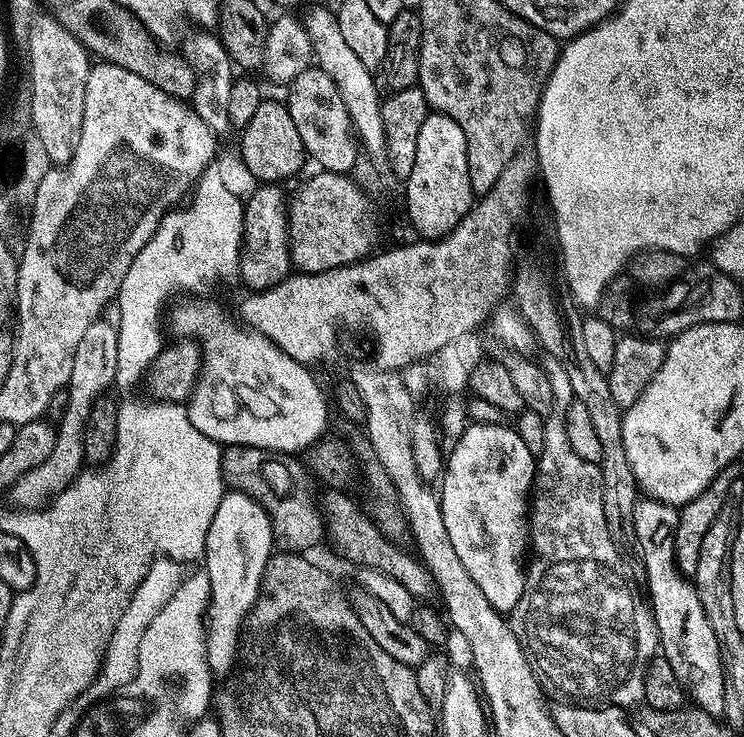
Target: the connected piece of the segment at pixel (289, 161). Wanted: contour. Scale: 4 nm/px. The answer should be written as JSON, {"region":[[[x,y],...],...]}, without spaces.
{"region":[[[264,99],[239,136],[240,160],[256,182],[284,182],[284,179],[294,175],[303,166],[304,160],[306,161],[302,137],[298,135],[294,118],[290,118],[290,110],[283,99]]]}

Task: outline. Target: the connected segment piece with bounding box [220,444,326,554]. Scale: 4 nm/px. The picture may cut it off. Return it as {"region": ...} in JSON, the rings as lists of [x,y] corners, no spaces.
{"region":[[[229,444],[221,451],[222,474],[229,489],[245,492],[266,510],[272,522],[272,539],[277,549],[307,553],[326,536],[326,515],[321,497],[316,497],[317,481],[307,463],[292,454],[271,452],[258,446]]]}

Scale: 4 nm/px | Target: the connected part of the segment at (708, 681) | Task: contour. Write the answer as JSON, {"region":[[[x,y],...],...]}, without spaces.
{"region":[[[651,498],[637,499],[633,510],[633,526],[636,535],[636,548],[639,558],[645,564],[643,579],[648,582],[646,596],[652,605],[652,617],[658,626],[660,648],[662,654],[674,666],[674,674],[678,674],[678,682],[682,682],[685,693],[694,699],[695,707],[709,712],[714,717],[724,716],[724,667],[720,657],[720,643],[714,638],[714,630],[710,630],[710,622],[706,618],[706,610],[702,610],[702,602],[696,593],[696,585],[683,578],[676,569],[674,558],[674,534],[678,530],[679,511],[666,502],[658,502]]]}

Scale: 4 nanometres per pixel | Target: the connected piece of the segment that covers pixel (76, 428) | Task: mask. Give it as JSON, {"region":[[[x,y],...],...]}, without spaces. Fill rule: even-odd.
{"region":[[[101,318],[90,322],[84,337],[78,341],[78,350],[74,350],[74,367],[70,370],[68,379],[66,415],[62,417],[60,424],[55,425],[54,452],[41,465],[24,474],[12,489],[9,489],[8,494],[12,496],[15,507],[22,510],[41,507],[72,483],[73,478],[83,469],[85,463],[83,430],[96,400],[109,391],[108,387],[111,389],[115,385],[119,333],[120,329],[113,321],[111,324],[108,318]]]}

